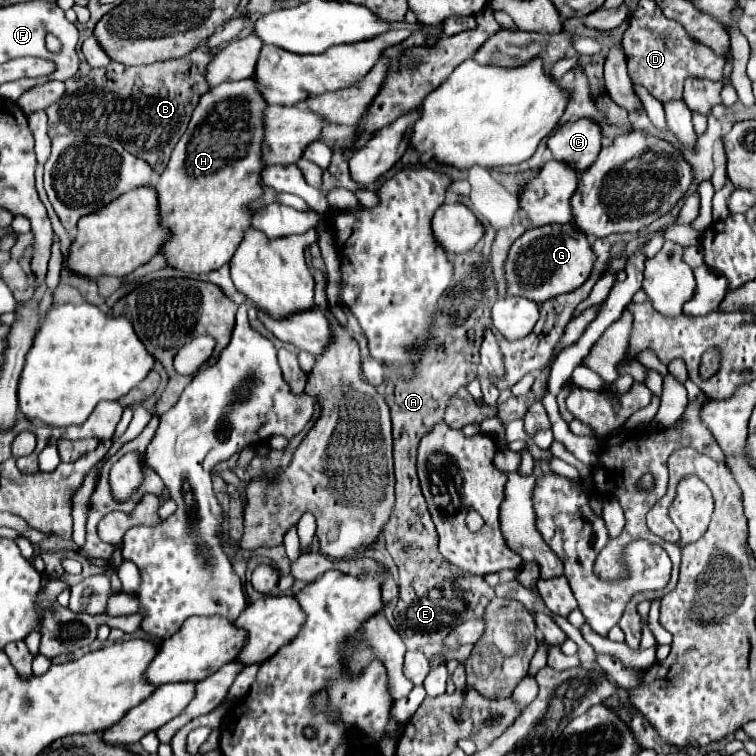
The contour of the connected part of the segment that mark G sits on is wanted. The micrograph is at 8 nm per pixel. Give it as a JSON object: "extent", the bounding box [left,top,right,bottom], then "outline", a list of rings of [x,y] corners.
{"extent":[504,223,594,303],"outline":[[[572,223],[528,229],[522,237],[514,241],[504,261],[506,293],[510,297],[526,297],[534,303],[544,303],[550,297],[580,287],[588,279],[592,271],[592,263],[594,263],[594,253],[590,249],[590,243],[582,233],[574,229]]]}

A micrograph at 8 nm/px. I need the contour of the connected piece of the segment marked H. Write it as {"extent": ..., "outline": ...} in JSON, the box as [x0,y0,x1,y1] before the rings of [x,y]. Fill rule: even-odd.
{"extent":[154,79,266,275],"outline":[[[252,79],[244,81],[228,81],[208,89],[206,95],[200,97],[198,107],[192,113],[186,133],[176,143],[168,167],[160,175],[154,185],[158,193],[158,213],[160,225],[168,229],[170,237],[162,245],[162,255],[166,257],[168,267],[184,271],[188,275],[204,275],[220,269],[230,261],[238,243],[242,241],[242,233],[250,227],[250,203],[262,195],[260,187],[260,143],[262,143],[262,119],[264,119],[266,101],[256,91]]]}

